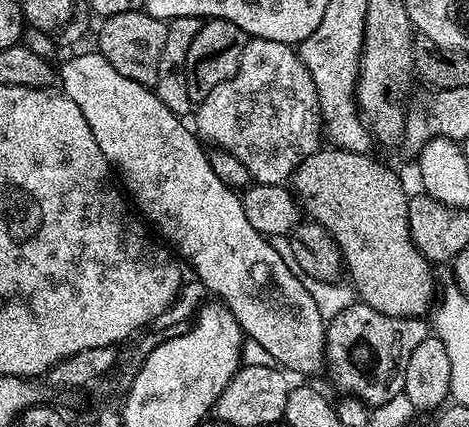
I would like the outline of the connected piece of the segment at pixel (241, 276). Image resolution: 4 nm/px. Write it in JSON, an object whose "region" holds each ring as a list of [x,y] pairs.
{"region":[[[98,51],[79,53],[76,57],[69,58],[64,63],[63,70],[60,73],[58,70],[57,77],[58,80],[59,77],[63,80],[62,92],[73,99],[77,107],[81,107],[81,115],[85,115],[85,123],[89,123],[89,131],[93,131],[97,147],[101,147],[105,159],[114,166],[118,176],[119,173],[123,176],[128,189],[126,192],[135,196],[140,209],[138,212],[159,228],[158,236],[184,262],[187,260],[191,264],[200,283],[209,292],[219,296],[216,298],[227,306],[233,319],[237,319],[237,323],[243,328],[244,334],[265,347],[269,355],[273,355],[276,366],[292,374],[322,370],[325,365],[323,348],[327,338],[325,321],[310,297],[304,278],[295,269],[287,267],[284,260],[273,251],[270,240],[261,236],[250,225],[249,219],[245,219],[242,196],[221,183],[217,175],[213,175],[213,167],[209,167],[200,138],[190,128],[187,130],[183,126],[184,118],[169,111],[169,107],[161,103],[154,88],[133,79],[125,79],[121,71],[113,71],[113,63],[109,63],[109,59],[105,59]]]}

